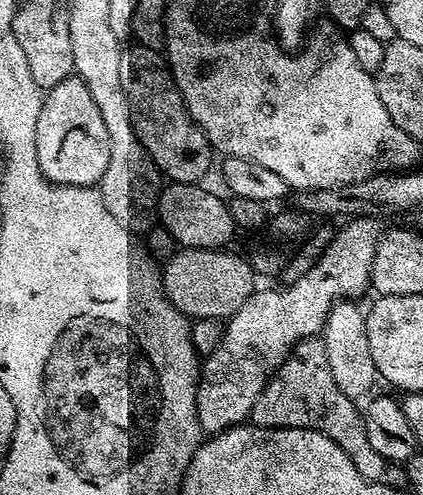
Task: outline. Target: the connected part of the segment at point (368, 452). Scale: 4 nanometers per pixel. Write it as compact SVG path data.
M309 341L301 344L299 349L290 353L278 369L262 385L260 392L254 396L250 404L251 418L269 425L285 427L305 427L318 433L326 433L358 465L363 475L380 477L385 469L384 454L370 441L364 424L364 413L359 406L353 405L338 393L338 385L334 385L334 373L330 373L328 345L324 341Z

